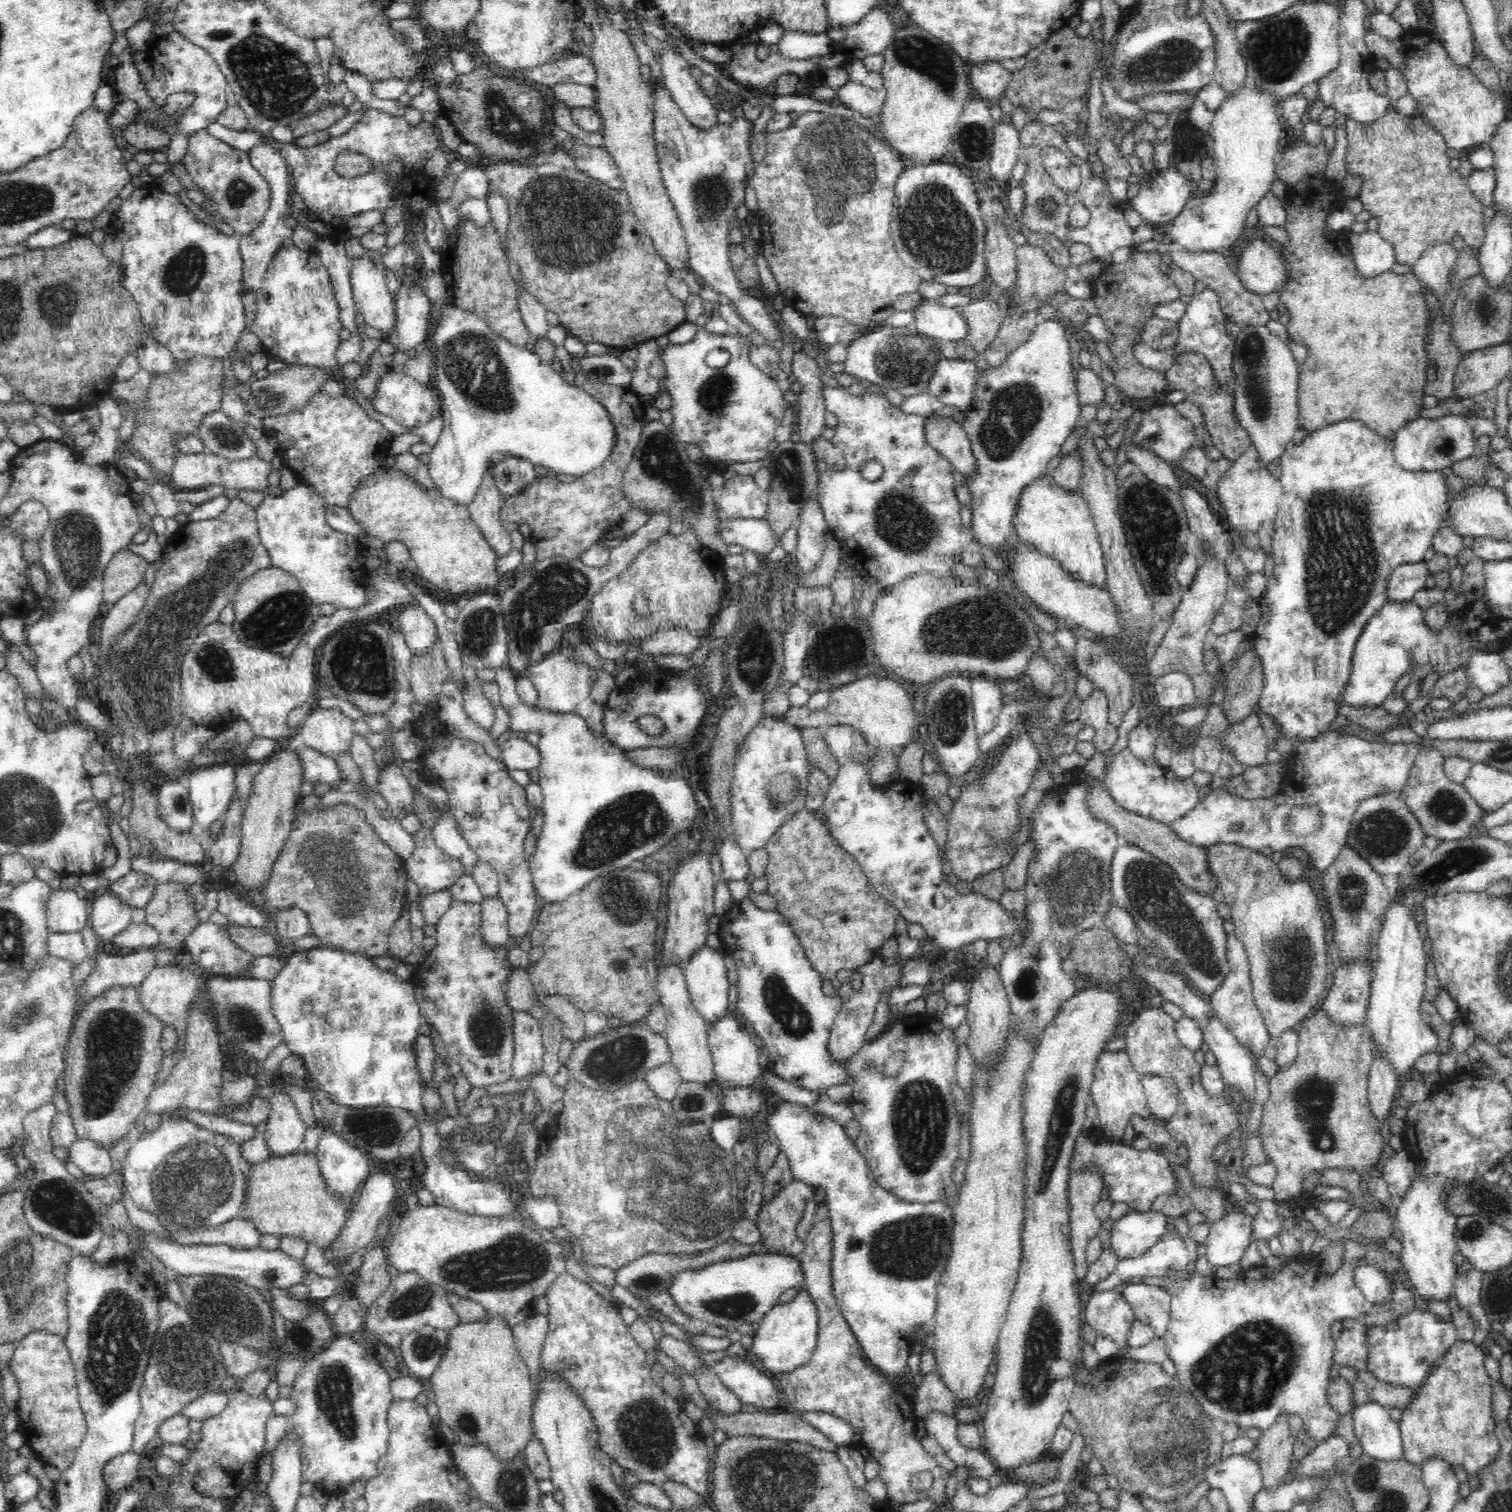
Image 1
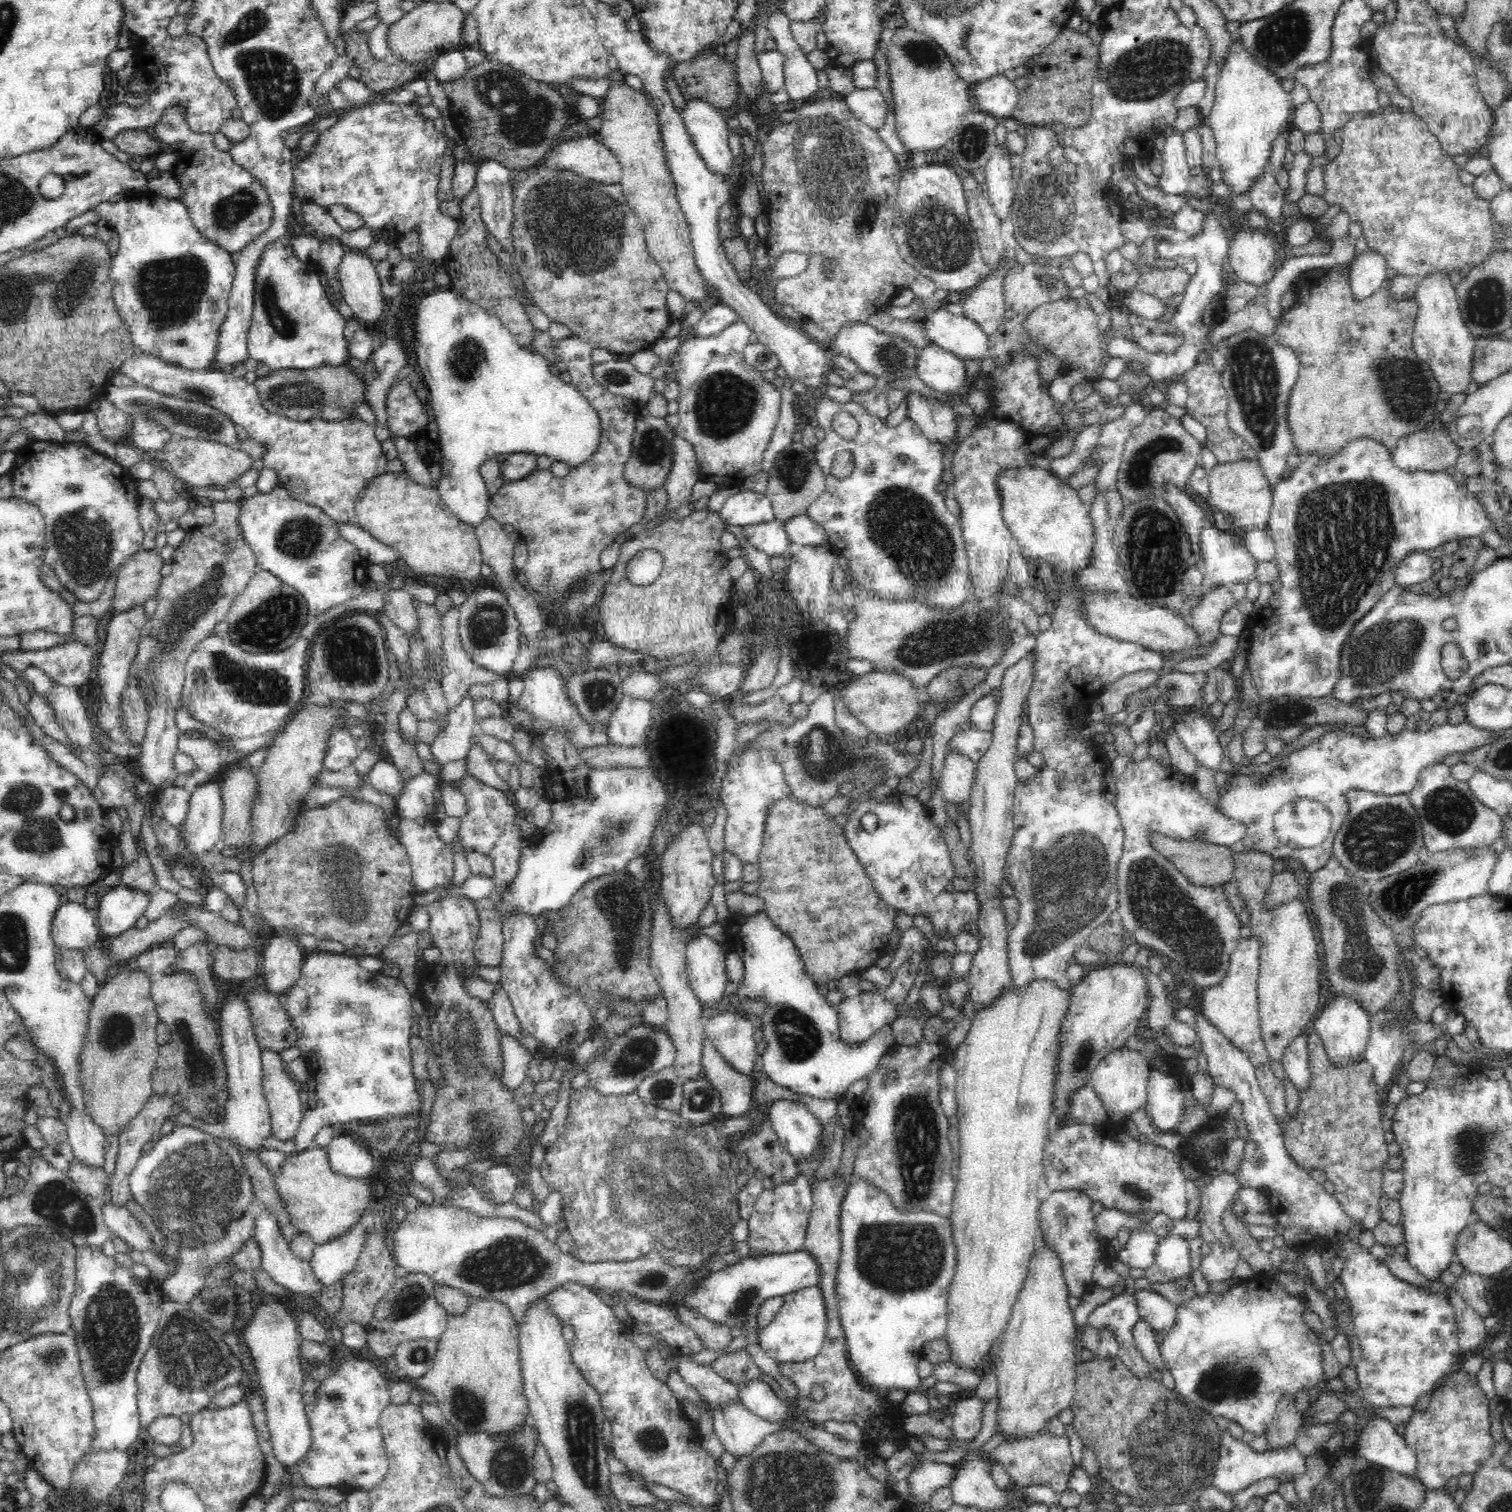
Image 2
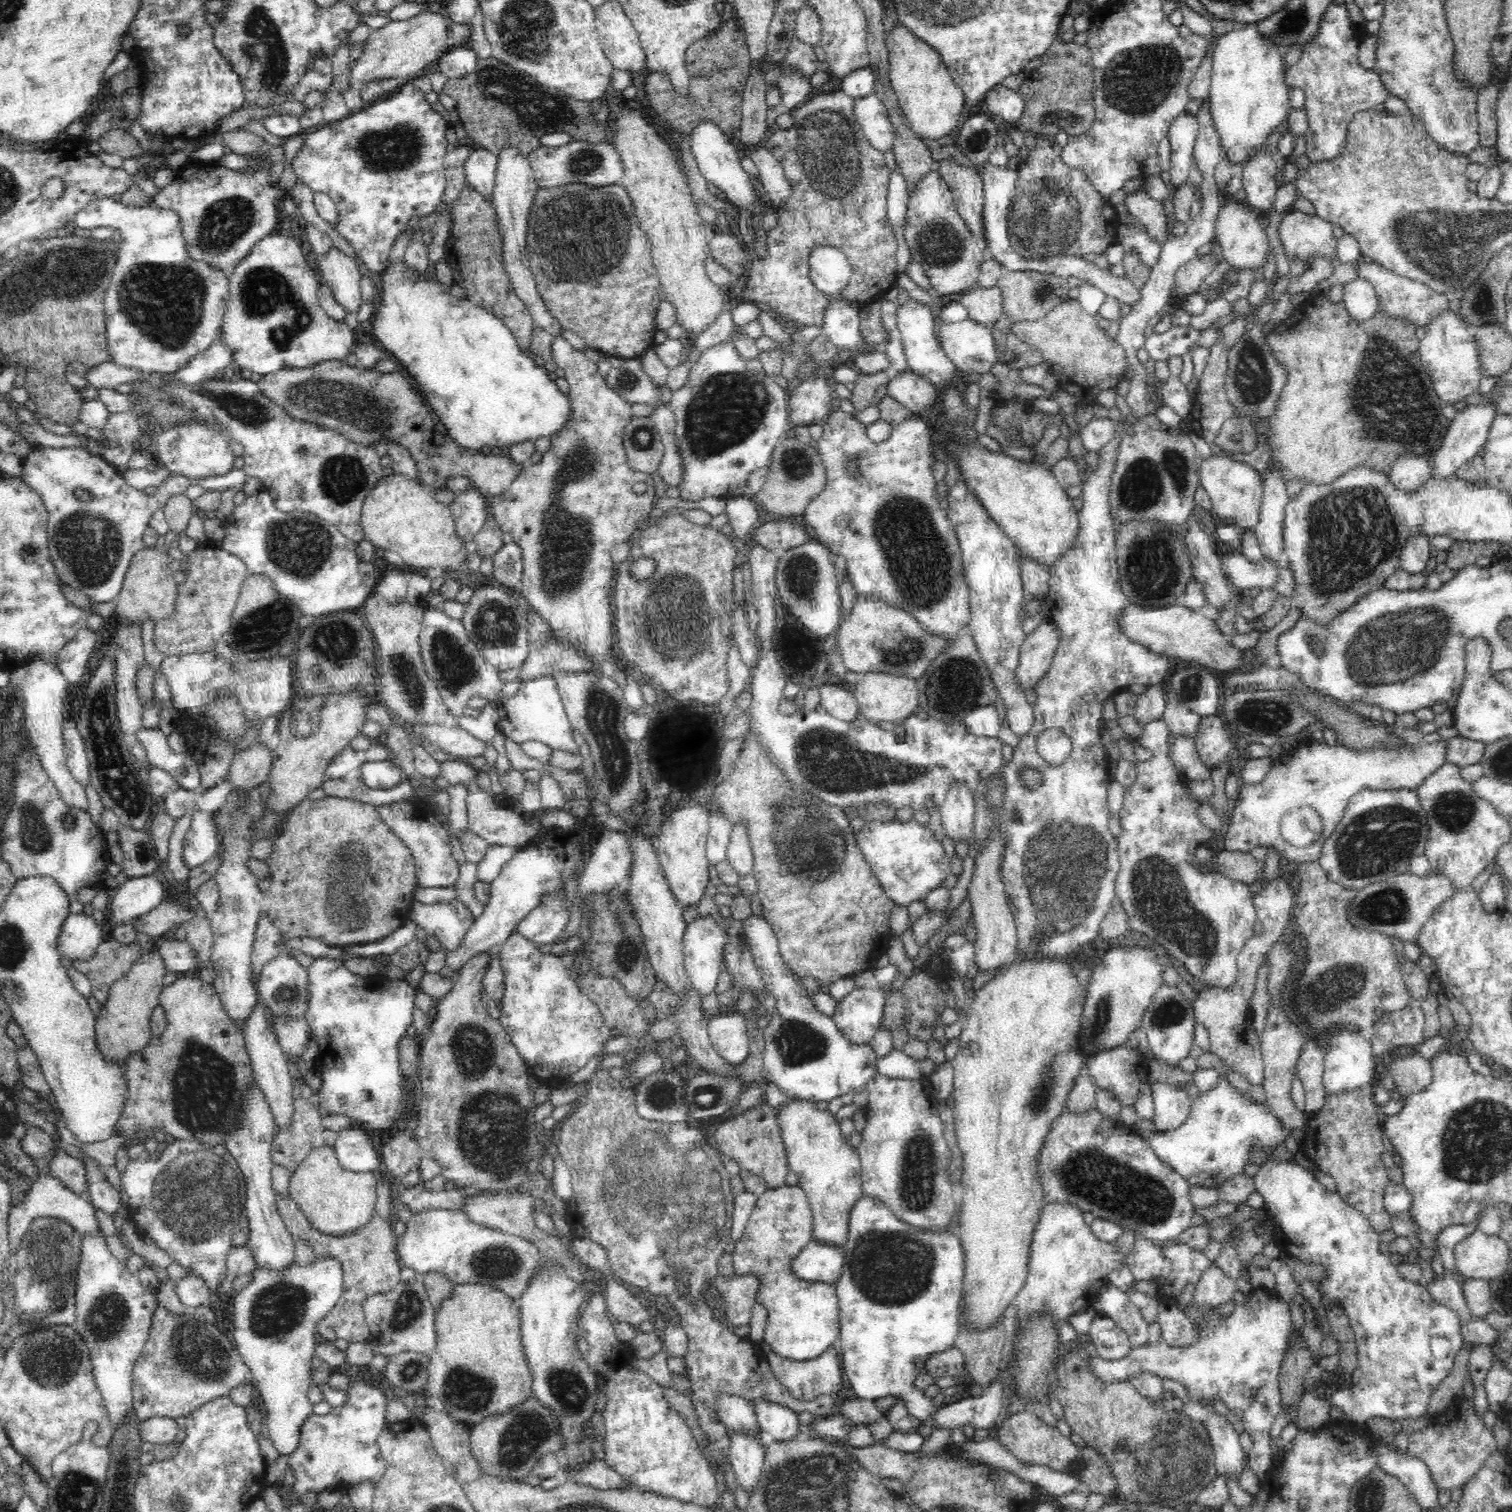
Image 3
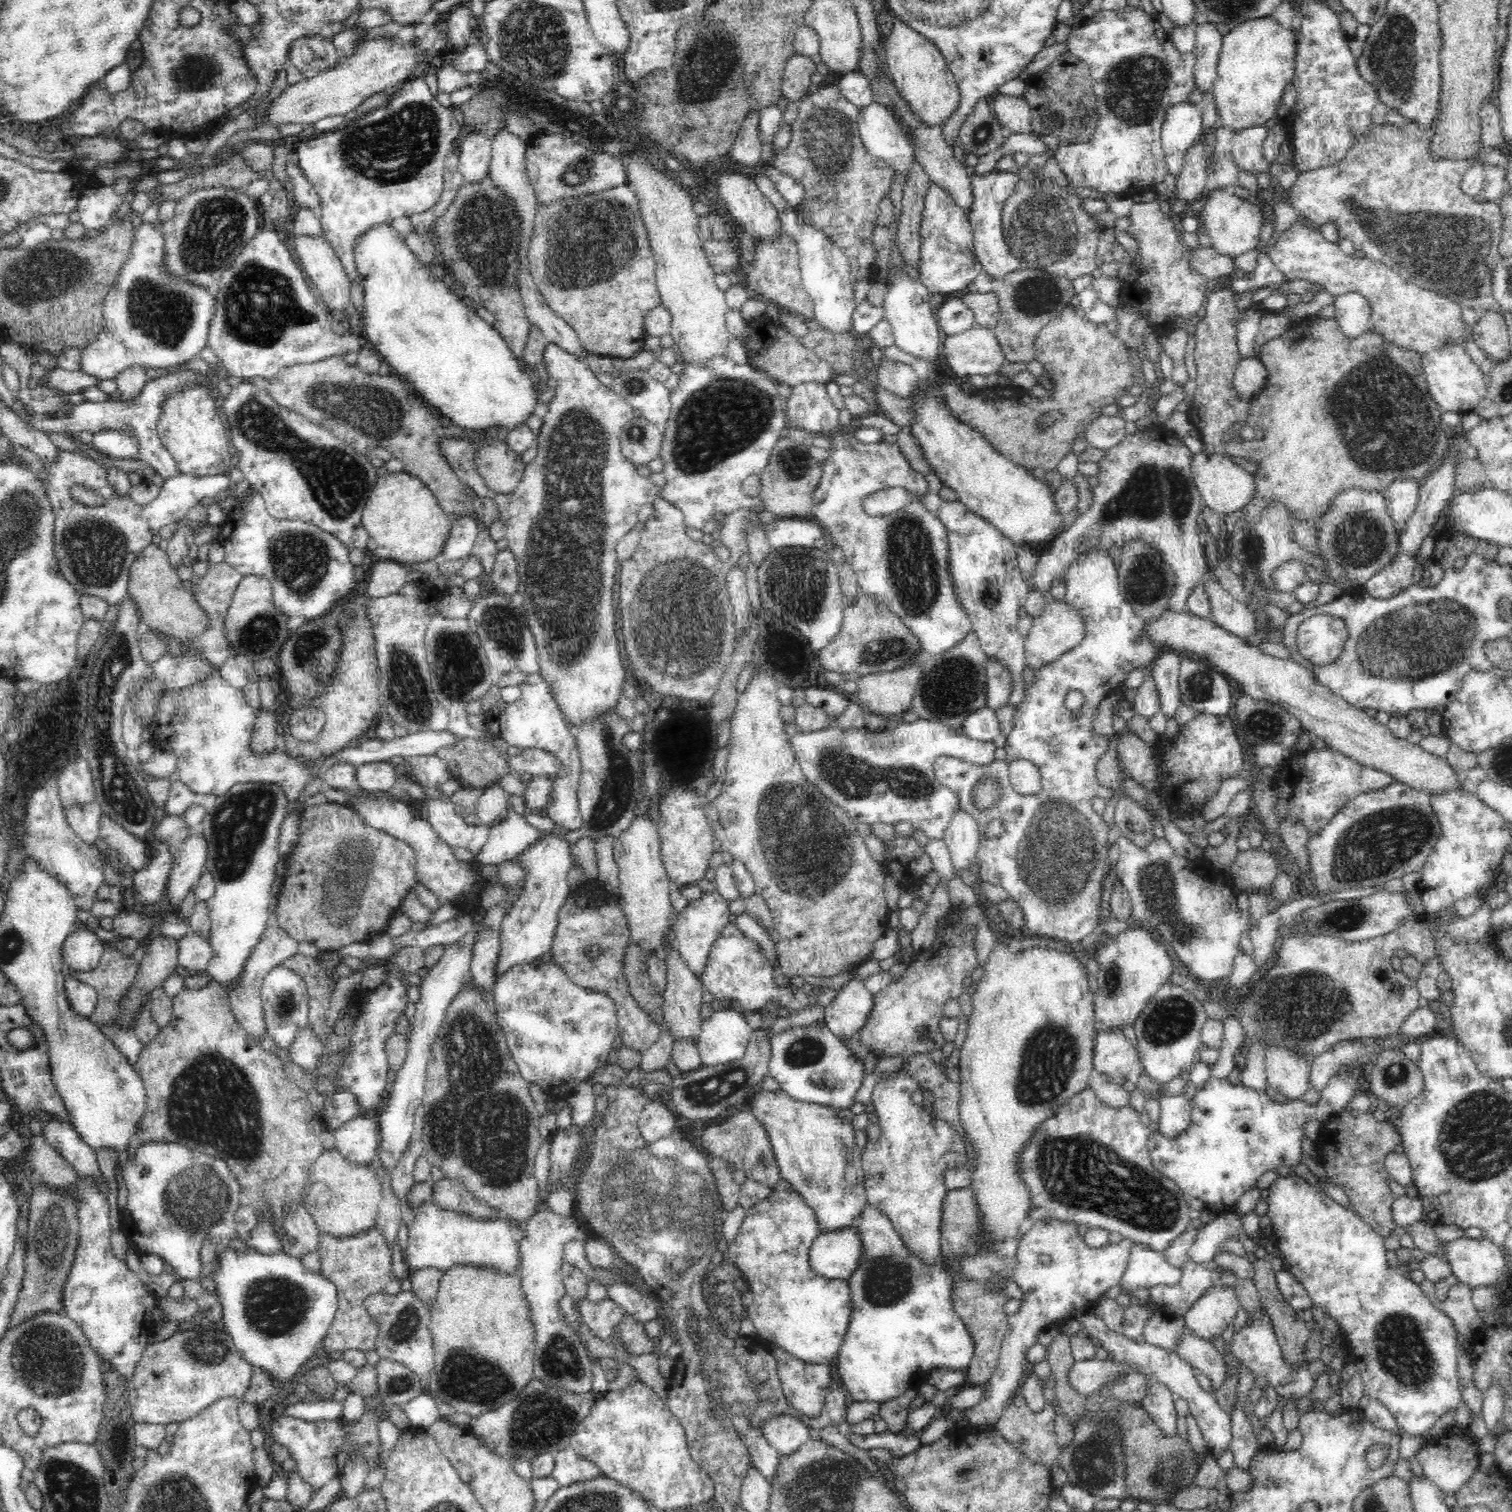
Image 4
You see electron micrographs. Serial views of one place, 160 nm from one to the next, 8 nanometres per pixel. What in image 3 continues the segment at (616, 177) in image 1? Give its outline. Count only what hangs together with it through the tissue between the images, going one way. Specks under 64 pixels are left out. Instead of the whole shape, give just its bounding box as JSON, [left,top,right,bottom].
[527,139,622,188]

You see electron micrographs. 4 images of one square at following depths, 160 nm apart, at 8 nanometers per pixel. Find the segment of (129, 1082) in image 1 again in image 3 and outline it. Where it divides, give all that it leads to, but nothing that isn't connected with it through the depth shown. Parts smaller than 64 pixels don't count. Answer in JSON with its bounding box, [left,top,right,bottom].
[95,945,166,1066]

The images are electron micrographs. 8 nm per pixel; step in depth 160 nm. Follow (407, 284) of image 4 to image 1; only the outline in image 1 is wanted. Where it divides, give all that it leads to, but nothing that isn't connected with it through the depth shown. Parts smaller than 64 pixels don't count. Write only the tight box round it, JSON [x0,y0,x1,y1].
[429,299,617,505]

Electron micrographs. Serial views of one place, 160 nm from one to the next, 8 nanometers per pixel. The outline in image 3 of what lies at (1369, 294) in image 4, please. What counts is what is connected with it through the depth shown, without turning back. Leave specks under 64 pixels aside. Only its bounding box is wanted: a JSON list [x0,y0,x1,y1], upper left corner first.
[1278,210,1452,329]

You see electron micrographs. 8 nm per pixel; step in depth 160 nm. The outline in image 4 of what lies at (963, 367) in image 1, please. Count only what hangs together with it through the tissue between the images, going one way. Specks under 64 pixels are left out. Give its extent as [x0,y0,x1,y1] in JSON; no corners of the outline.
[883,271,940,362]

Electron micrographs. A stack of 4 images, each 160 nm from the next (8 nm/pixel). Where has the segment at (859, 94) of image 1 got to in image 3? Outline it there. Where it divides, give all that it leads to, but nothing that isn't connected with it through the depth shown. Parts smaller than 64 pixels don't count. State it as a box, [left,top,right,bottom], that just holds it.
[854,93,894,153]

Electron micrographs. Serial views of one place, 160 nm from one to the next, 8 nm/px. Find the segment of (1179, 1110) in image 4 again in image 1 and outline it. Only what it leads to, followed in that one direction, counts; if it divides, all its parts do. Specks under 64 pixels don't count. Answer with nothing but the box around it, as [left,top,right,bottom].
[1142,1074,1178,1122]

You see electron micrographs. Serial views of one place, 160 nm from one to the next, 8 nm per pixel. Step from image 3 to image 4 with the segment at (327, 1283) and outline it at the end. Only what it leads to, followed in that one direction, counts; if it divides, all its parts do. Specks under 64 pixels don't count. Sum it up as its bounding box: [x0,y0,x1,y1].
[213,1246,338,1388]

